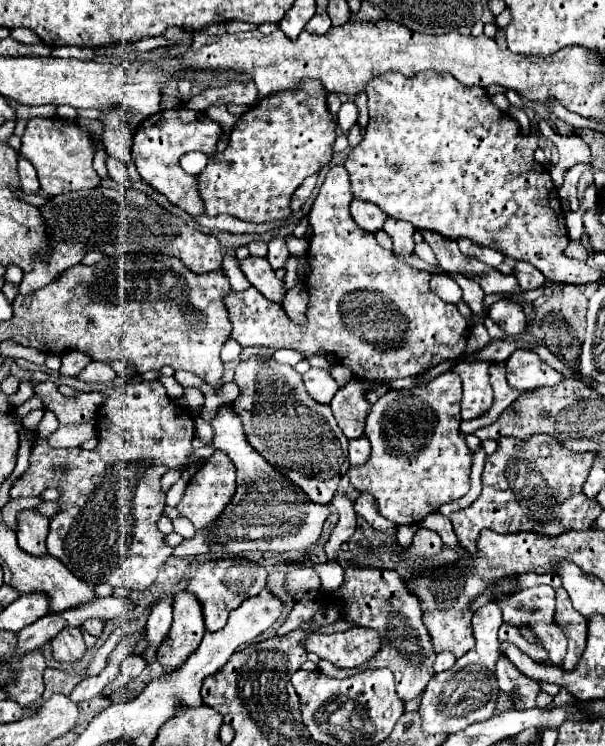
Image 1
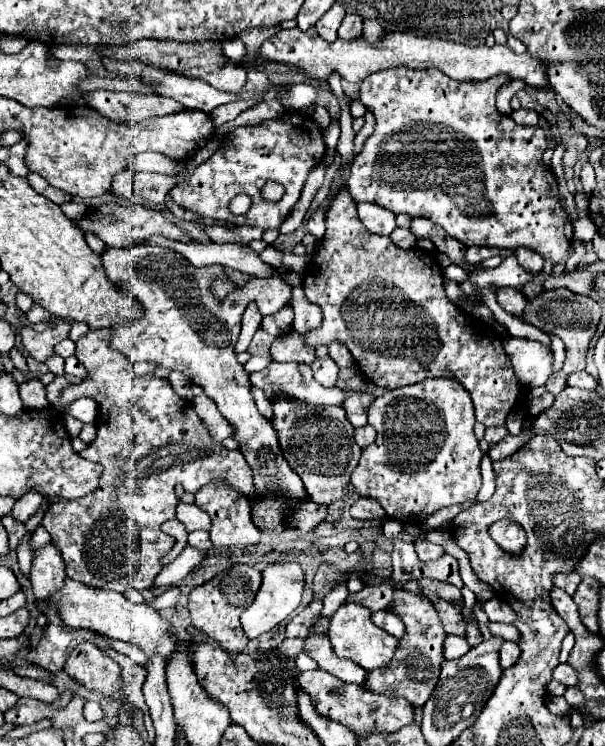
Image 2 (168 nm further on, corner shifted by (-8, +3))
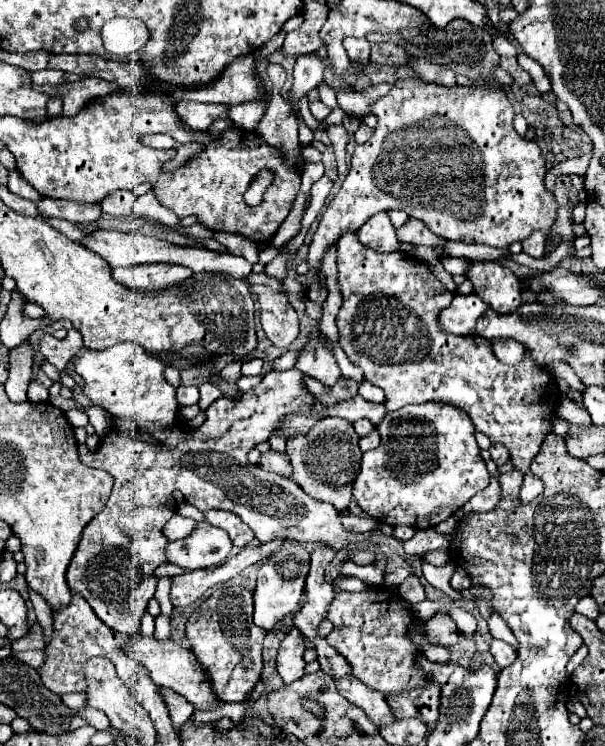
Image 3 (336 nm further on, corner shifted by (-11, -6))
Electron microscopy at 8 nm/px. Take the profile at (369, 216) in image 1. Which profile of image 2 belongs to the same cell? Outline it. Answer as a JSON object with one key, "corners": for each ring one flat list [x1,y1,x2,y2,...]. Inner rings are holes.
{"corners":[[368,202,358,204,358,218,366,226,366,230,374,234,390,234,396,228,396,216,382,206,374,206]]}

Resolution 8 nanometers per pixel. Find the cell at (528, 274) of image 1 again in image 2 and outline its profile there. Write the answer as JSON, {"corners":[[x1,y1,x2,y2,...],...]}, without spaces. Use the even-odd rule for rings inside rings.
{"corners":[[520,248,520,250,516,250,516,258,520,260,520,266,524,266,524,270,532,270,532,274,540,274,542,272,544,260,534,250]]}

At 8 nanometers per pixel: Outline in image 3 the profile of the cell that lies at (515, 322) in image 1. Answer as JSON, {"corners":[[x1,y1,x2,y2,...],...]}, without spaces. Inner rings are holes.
{"corners":[[471,261,465,277,479,295,497,313,511,313,521,305,521,283,517,275,497,261]]}

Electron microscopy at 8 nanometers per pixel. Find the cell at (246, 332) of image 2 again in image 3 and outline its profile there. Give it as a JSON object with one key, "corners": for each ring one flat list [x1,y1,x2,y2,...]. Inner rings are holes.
{"corners":[[230,363,220,372,221,378,227,382,236,382,241,376,242,363]]}

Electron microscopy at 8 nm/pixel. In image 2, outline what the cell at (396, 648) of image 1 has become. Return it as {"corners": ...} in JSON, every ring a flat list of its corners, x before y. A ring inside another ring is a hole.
{"corners":[[398,588,398,590,394,590,394,598,386,606,386,610,396,614,406,624,406,632,398,640,398,648,392,658,392,664,384,666,382,670,368,672,366,688,374,690,378,694,402,696,412,706,424,706,438,682,440,664,444,662,444,640,448,634,444,632,444,626,438,618,436,608,428,600,428,596,424,596,422,592,410,592,410,590]]}

